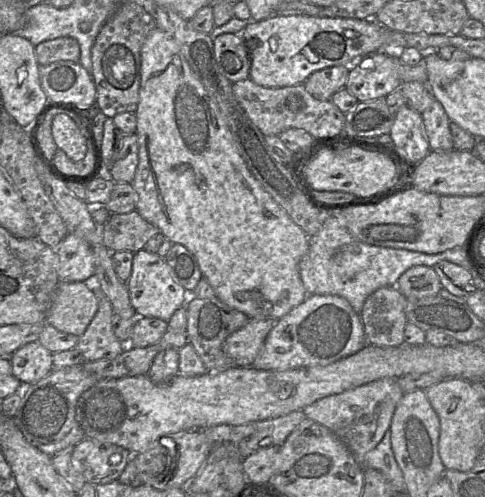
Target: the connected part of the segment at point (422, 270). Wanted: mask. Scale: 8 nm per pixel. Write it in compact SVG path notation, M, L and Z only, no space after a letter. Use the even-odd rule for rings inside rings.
M417 265L399 277L396 287L408 299L436 296L442 285L432 267Z

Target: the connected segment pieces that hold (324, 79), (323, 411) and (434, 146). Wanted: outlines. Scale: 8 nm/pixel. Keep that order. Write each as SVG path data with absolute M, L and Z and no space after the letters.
M333 66L312 73L304 82L304 86L315 99L330 101L337 91L346 87L348 75L349 66Z
M384 378L341 394L330 395L306 406L302 411L307 418L335 434L363 467L366 453L374 449L389 430L394 411L404 395L398 385L398 379Z
M434 100L421 116L431 151L454 150L450 119L441 103Z

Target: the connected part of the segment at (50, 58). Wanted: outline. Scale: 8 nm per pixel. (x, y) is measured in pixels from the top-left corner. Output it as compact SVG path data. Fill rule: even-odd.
M70 37L46 40L35 46L35 56L39 65L57 61L79 62L80 46Z

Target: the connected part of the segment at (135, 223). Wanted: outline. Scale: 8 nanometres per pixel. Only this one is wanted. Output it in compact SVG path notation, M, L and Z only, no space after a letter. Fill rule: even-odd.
M134 210L126 214L111 214L102 228L102 239L111 252L143 249L147 241L158 234L159 229L143 219Z

